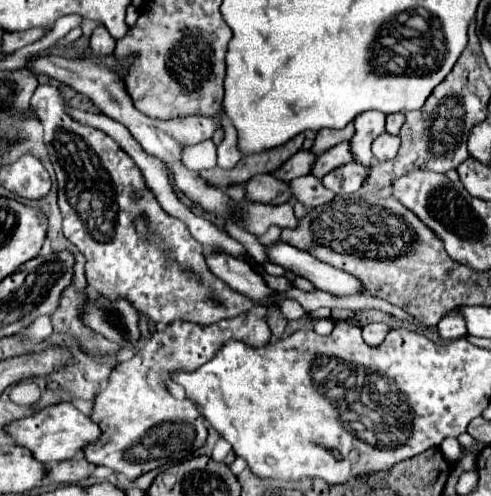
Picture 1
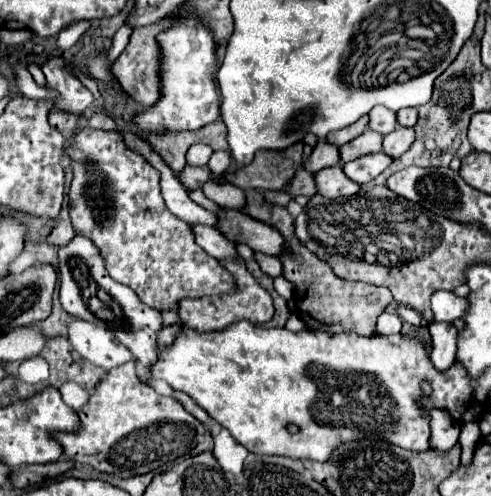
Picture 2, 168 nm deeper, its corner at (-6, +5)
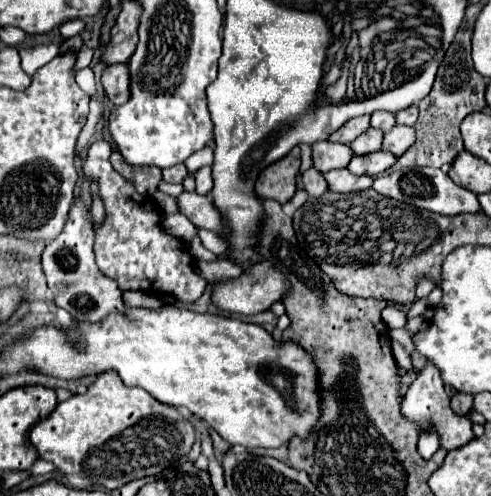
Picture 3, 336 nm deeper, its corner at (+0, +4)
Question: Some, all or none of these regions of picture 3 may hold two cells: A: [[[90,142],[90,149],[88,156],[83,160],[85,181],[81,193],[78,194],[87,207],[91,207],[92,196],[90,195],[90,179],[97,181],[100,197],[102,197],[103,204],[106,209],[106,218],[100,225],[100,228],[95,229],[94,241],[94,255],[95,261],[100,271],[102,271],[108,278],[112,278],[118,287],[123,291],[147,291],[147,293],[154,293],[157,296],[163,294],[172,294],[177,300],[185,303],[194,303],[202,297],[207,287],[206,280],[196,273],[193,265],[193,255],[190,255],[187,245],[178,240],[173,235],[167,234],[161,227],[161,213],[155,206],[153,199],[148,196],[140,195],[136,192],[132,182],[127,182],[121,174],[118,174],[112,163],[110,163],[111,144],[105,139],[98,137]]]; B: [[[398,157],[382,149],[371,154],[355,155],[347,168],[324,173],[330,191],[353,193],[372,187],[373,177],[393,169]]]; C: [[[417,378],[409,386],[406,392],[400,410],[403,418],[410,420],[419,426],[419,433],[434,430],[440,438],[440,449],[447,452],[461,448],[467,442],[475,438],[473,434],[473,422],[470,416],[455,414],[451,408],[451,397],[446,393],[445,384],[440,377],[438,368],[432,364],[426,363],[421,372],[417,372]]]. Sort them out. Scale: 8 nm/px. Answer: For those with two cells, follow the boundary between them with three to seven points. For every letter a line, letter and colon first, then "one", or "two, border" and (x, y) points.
A: one
B: two, border (346, 168), (352, 173), (370, 175), (372, 177)
C: one

